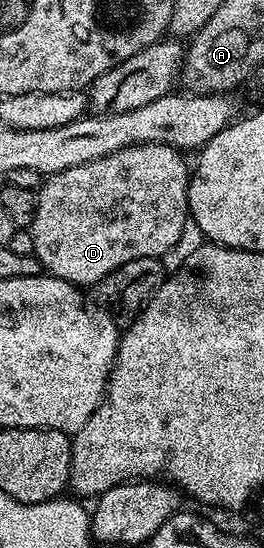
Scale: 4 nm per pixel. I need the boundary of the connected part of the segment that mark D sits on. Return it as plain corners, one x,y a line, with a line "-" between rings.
132,144
123,150
115,150
115,154
107,154
103,158
95,158
91,162
85,162
83,166
71,166
62,172
54,172
42,183
37,192
37,210
33,219
33,255
37,257
50,276
58,276
67,282
78,286
97,286
101,280
107,278
112,271
119,270
121,266
139,258
164,257
165,253
179,242
179,234
183,234
183,226
190,223
189,214
189,177
190,165
185,165
185,160
178,149
169,144

